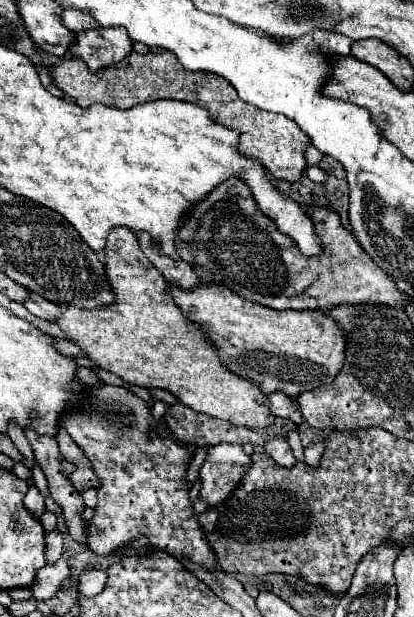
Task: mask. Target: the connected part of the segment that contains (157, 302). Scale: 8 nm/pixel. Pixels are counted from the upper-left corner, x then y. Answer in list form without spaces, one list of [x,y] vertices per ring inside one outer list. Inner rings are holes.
[[[114,227],[108,233],[106,279],[114,293],[112,305],[100,305],[96,309],[76,309],[68,305],[66,313],[54,319],[92,363],[130,385],[148,389],[162,387],[174,393],[184,405],[218,419],[248,429],[262,429],[272,423],[268,397],[256,385],[236,377],[218,363],[218,353],[206,341],[200,327],[184,319],[166,293],[162,273],[140,251],[128,227]]]

